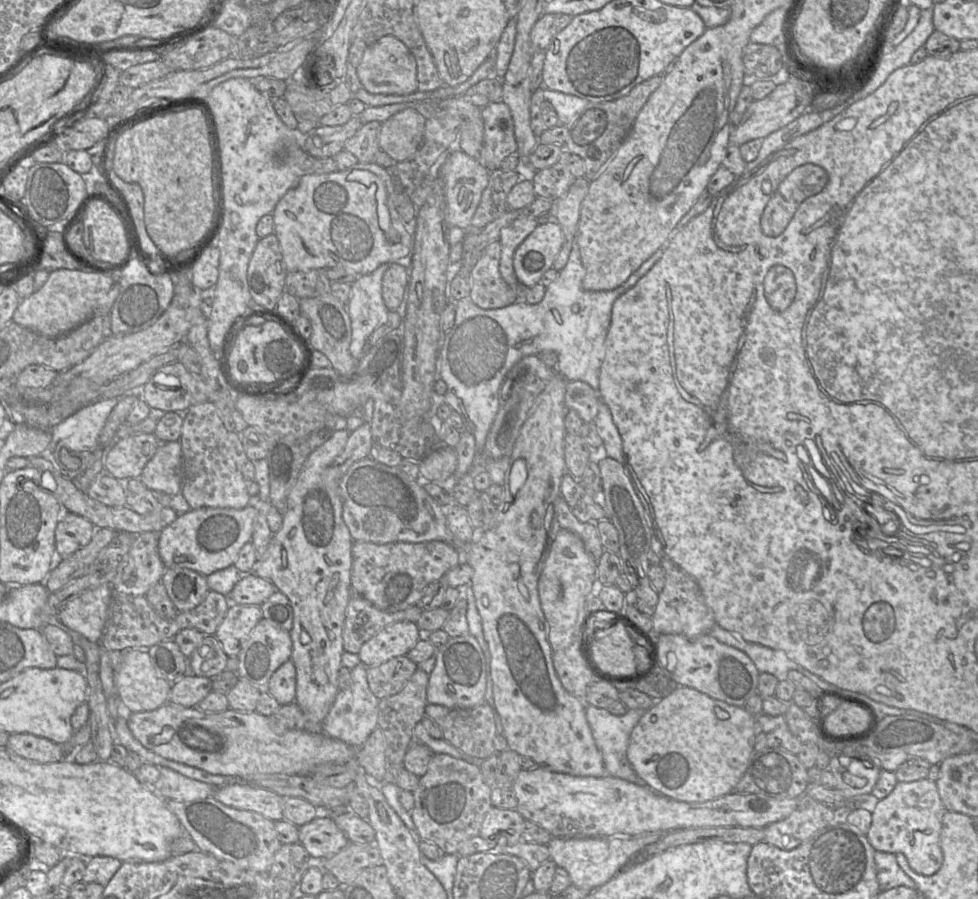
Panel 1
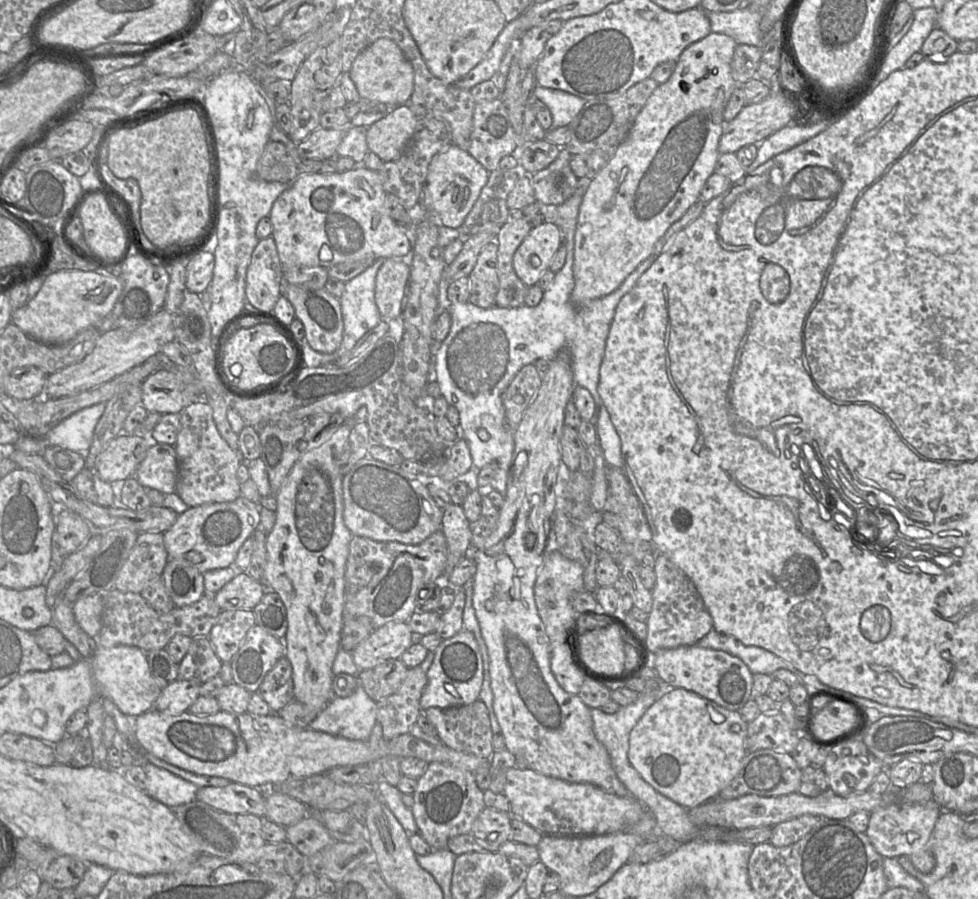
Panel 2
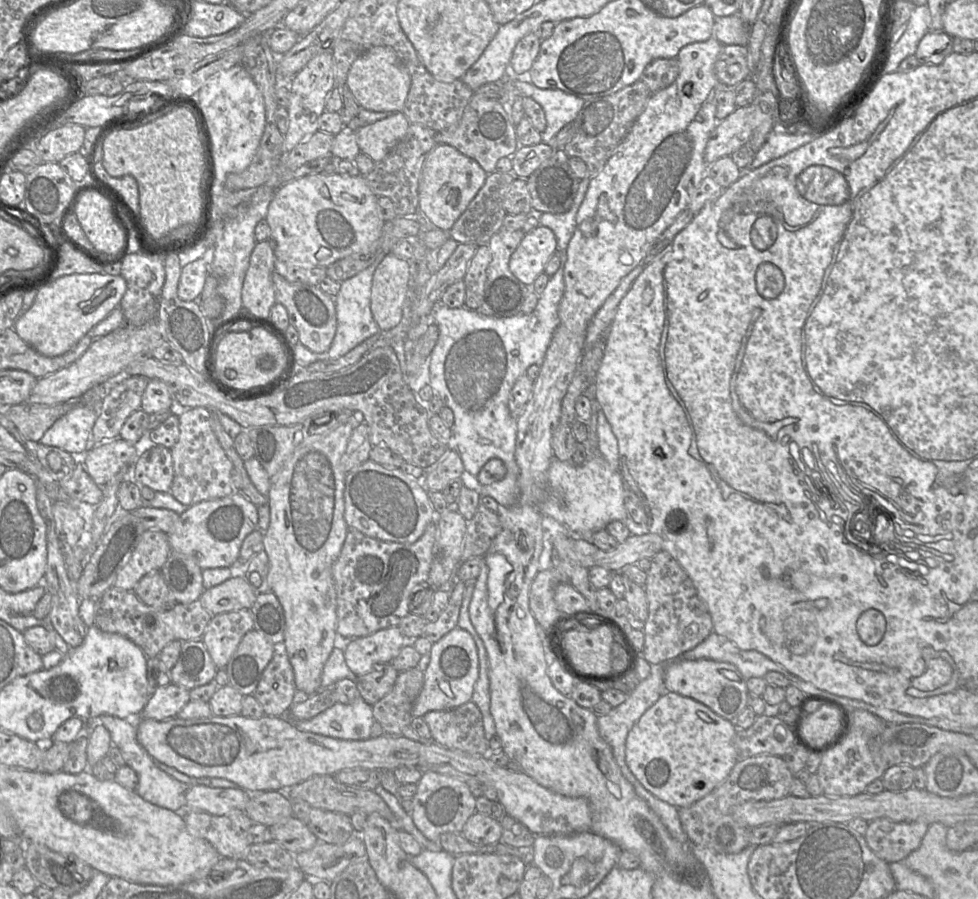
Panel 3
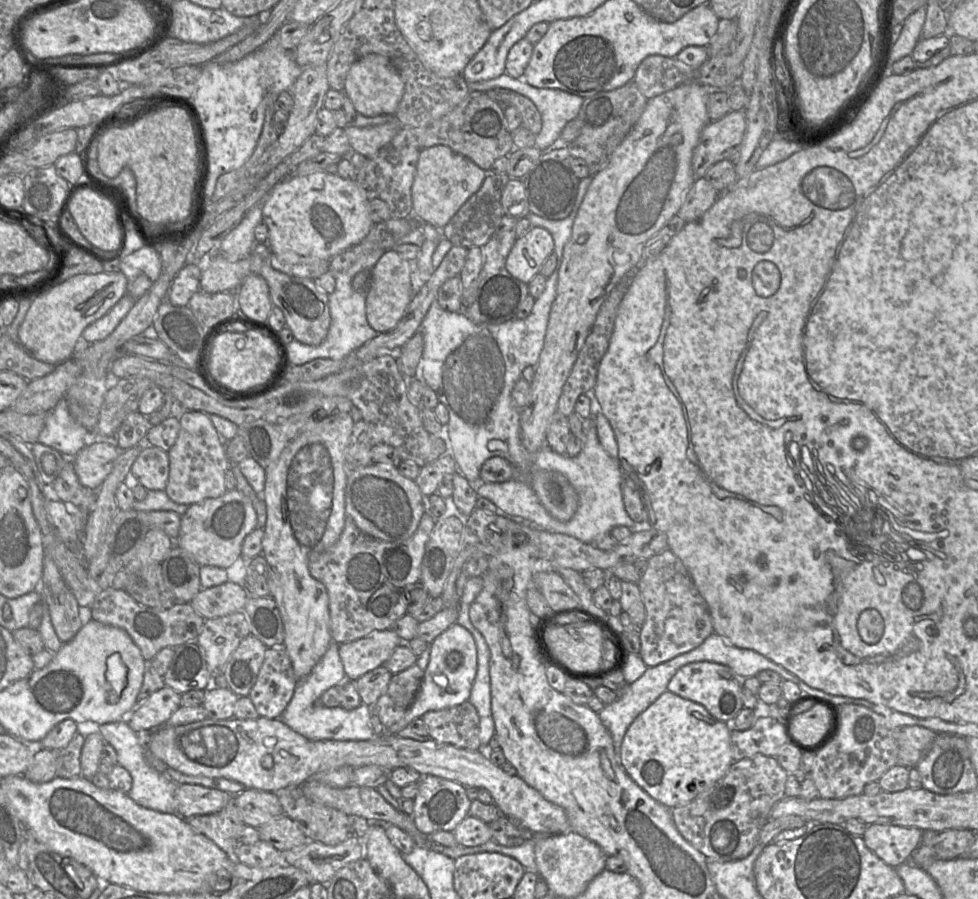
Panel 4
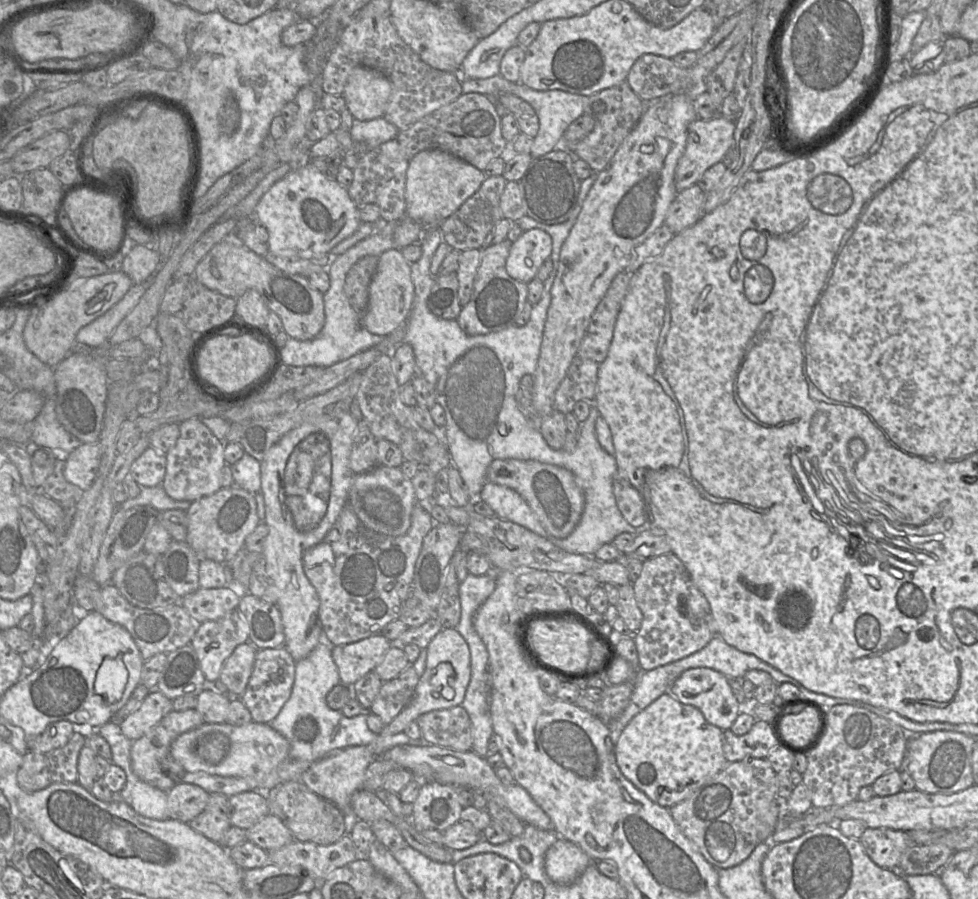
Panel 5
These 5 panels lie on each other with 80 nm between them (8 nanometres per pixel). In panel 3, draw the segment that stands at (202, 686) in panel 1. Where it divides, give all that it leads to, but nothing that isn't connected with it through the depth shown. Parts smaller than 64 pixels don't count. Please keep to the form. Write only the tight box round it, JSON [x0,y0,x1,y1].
[139,683,190,721]

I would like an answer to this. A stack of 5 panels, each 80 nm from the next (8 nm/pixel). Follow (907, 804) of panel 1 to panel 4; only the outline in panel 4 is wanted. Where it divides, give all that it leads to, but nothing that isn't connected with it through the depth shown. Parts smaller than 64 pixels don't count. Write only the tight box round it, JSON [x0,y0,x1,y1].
[861,824,924,868]

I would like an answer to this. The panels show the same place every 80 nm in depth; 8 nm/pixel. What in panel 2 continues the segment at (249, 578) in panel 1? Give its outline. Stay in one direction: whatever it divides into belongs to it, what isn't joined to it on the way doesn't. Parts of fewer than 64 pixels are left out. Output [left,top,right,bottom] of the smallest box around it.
[214,573,266,611]

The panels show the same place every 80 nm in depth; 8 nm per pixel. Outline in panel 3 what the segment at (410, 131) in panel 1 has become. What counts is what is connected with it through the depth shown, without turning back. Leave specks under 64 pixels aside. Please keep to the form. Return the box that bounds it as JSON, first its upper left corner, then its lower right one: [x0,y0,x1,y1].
[356,111,410,163]

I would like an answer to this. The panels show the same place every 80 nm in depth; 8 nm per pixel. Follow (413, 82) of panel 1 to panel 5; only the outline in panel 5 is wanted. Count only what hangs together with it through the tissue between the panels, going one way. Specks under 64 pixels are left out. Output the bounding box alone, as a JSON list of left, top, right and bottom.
[342,66,391,121]

